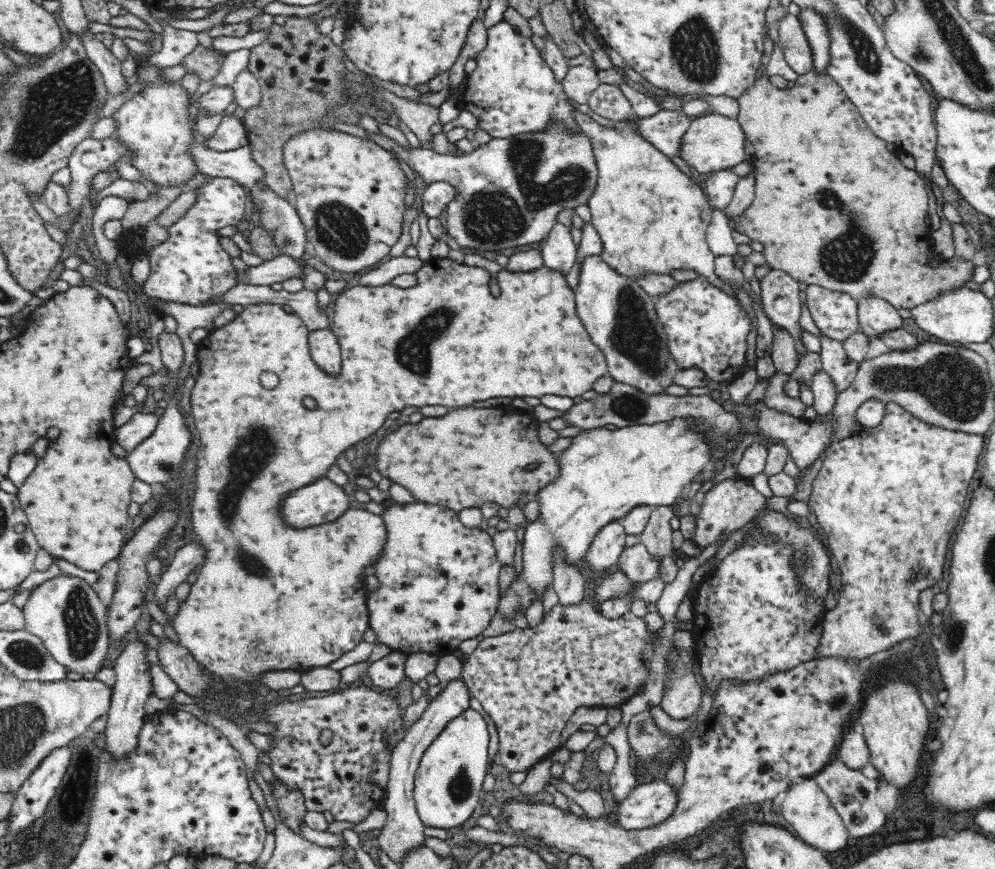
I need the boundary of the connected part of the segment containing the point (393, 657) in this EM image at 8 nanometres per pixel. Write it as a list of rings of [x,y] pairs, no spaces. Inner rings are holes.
[[[392,650],[383,658],[376,660],[368,670],[368,676],[374,684],[395,690],[397,684],[405,676],[406,662],[409,655],[403,650]]]

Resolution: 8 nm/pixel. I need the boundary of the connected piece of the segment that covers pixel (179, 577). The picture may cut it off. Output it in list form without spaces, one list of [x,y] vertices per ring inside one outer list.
[[[197,543],[178,549],[172,556],[170,566],[161,575],[156,586],[155,598],[163,603],[166,596],[174,594],[176,586],[186,580],[190,572],[197,566],[202,566],[202,560],[204,560],[203,550]]]

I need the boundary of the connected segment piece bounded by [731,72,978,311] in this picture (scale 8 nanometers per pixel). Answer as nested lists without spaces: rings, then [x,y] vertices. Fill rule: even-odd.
[[[811,72],[803,75],[798,75],[798,78],[796,78],[796,80],[792,82],[792,84],[790,84],[787,88],[784,89],[774,88],[774,86],[770,84],[768,78],[761,77],[760,79],[756,79],[737,99],[740,103],[740,117],[738,120],[739,125],[743,128],[743,132],[745,133],[745,136],[749,138],[752,146],[754,146],[755,155],[751,159],[751,161],[753,164],[753,179],[755,182],[755,199],[753,205],[748,208],[746,216],[744,216],[744,218],[740,220],[740,224],[738,224],[738,226],[731,227],[736,229],[744,229],[744,234],[748,235],[751,239],[762,243],[765,250],[763,254],[767,260],[767,263],[770,264],[772,268],[786,271],[788,272],[788,274],[792,275],[792,277],[794,277],[794,279],[796,279],[798,282],[805,282],[806,285],[815,285],[834,293],[842,293],[844,295],[852,296],[859,304],[869,299],[882,300],[884,301],[884,303],[890,304],[890,306],[892,308],[895,308],[896,311],[912,311],[913,308],[916,308],[916,306],[938,303],[943,297],[948,297],[949,295],[956,295],[961,291],[968,291],[968,286],[970,286],[972,282],[976,282],[974,278],[976,278],[976,272],[978,272],[978,264],[974,262],[972,257],[976,251],[974,250],[974,245],[966,229],[962,228],[961,226],[954,225],[954,239],[956,239],[954,256],[951,256],[950,258],[942,257],[933,250],[930,237],[934,230],[932,228],[932,225],[928,224],[928,218],[932,211],[930,210],[927,203],[927,194],[925,193],[923,180],[919,178],[915,170],[906,169],[904,165],[902,165],[902,163],[899,161],[898,156],[890,153],[890,150],[888,150],[888,146],[886,145],[887,142],[884,142],[884,140],[882,139],[878,139],[872,132],[870,132],[870,130],[867,129],[867,126],[862,122],[862,119],[859,118],[859,114],[858,111],[855,110],[855,106],[850,102],[850,100],[848,100],[848,97],[845,95],[843,88],[829,75],[820,76],[820,78],[817,78],[817,76],[813,76]]]

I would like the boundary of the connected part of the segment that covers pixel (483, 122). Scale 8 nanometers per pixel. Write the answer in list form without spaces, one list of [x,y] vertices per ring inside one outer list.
[[[502,16],[494,26],[488,28],[488,46],[484,52],[476,55],[478,66],[474,72],[466,76],[459,88],[458,98],[464,110],[472,112],[479,118],[479,126],[486,129],[494,138],[512,137],[519,132],[535,131],[541,129],[552,116],[562,118],[570,127],[576,127],[570,111],[570,100],[565,97],[561,84],[557,84],[554,75],[546,61],[532,44],[530,39],[523,37],[516,28]]]

